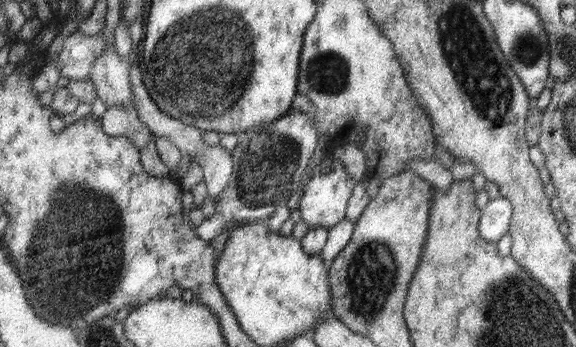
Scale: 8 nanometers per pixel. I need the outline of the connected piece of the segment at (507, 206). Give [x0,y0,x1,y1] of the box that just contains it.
[480,196,512,242]

